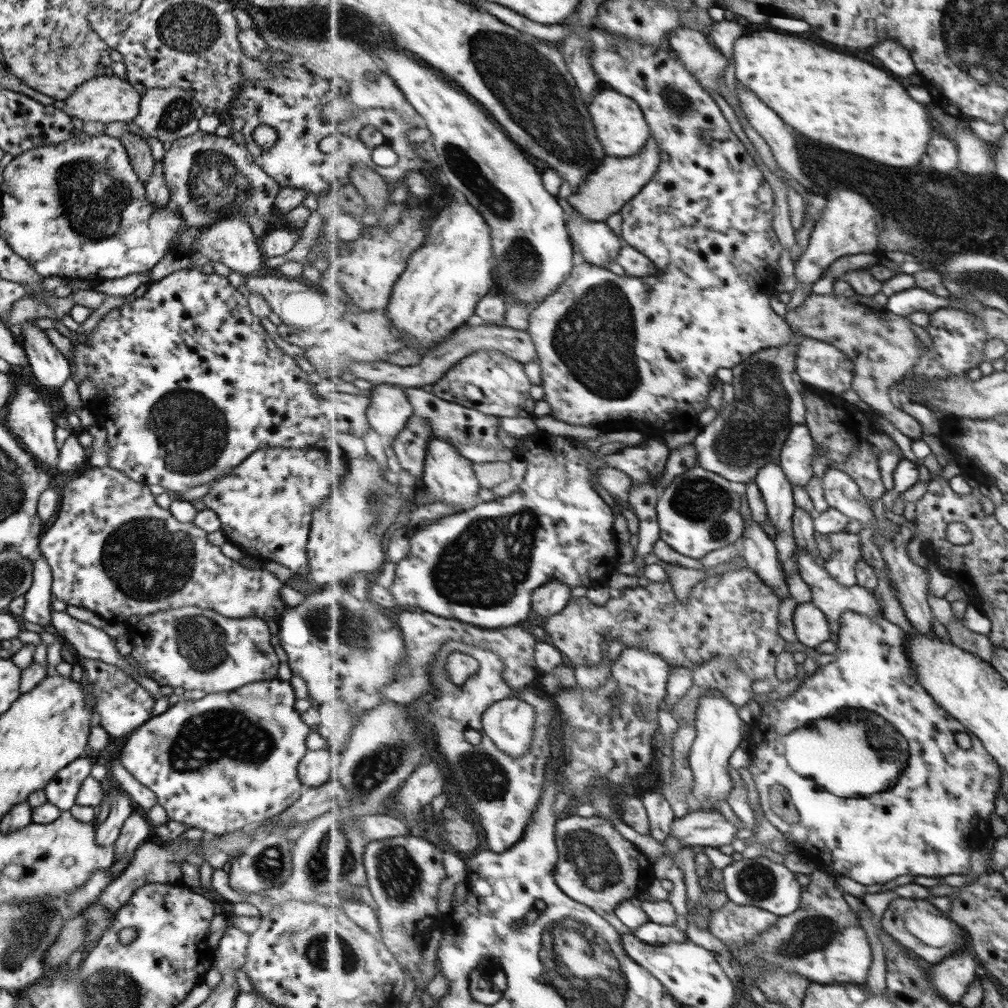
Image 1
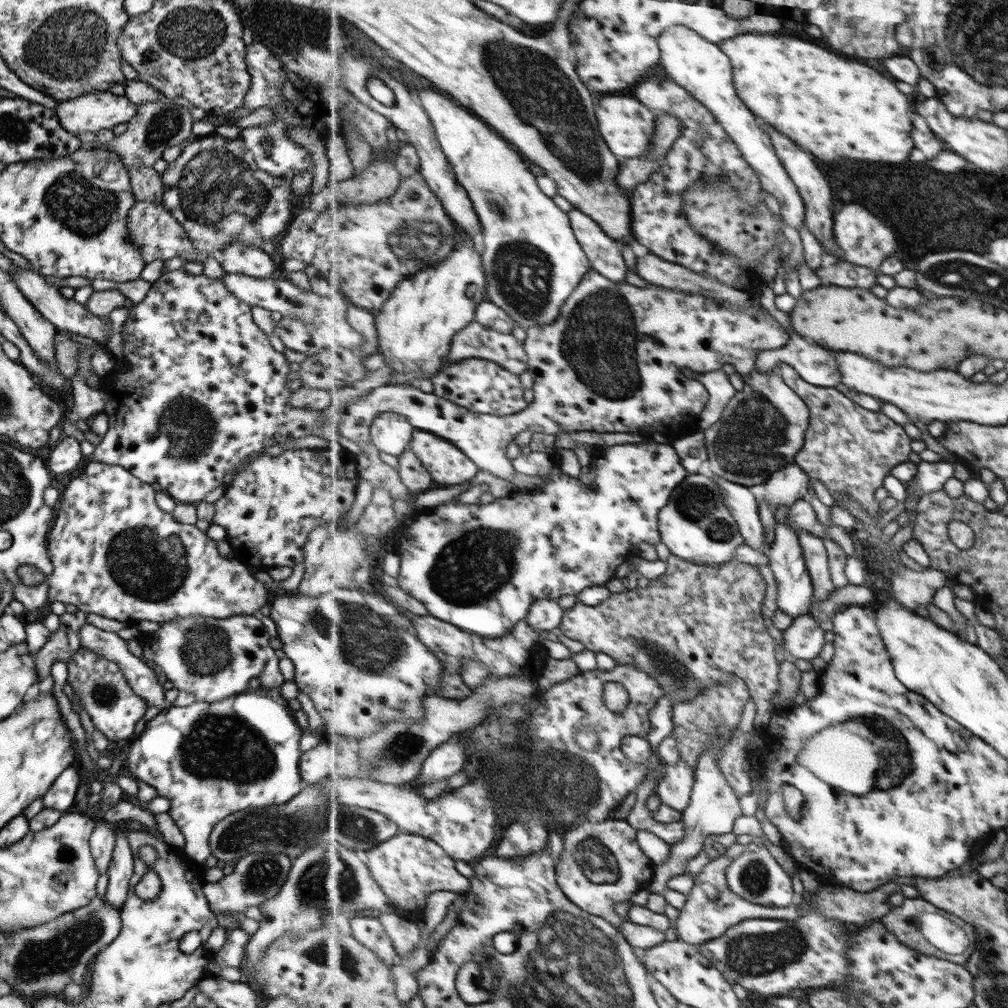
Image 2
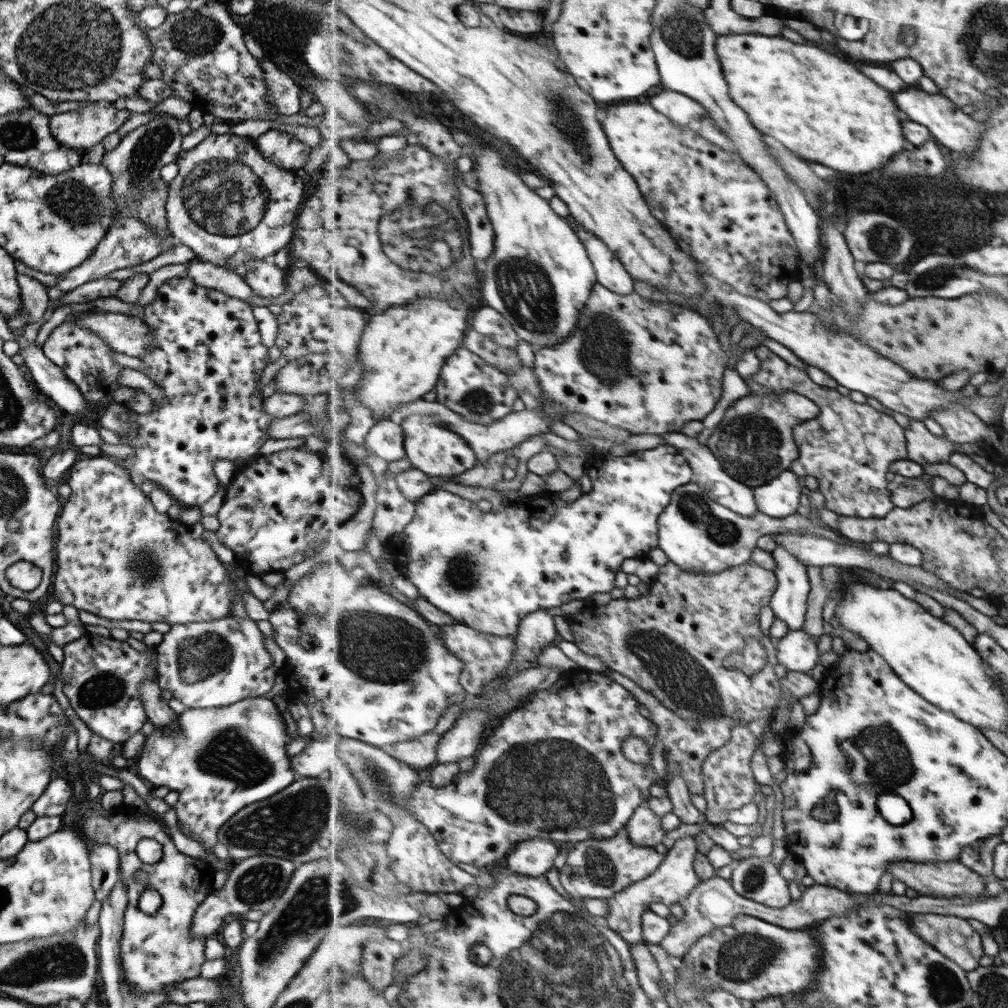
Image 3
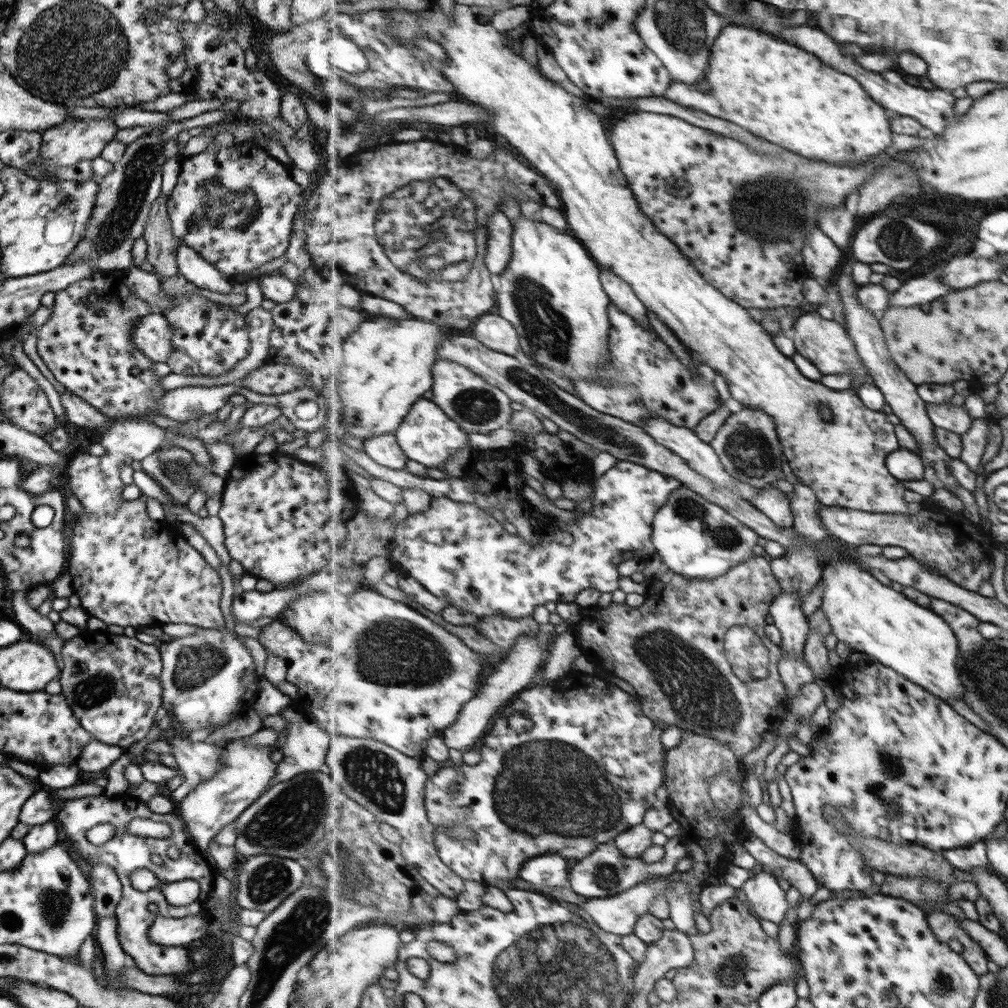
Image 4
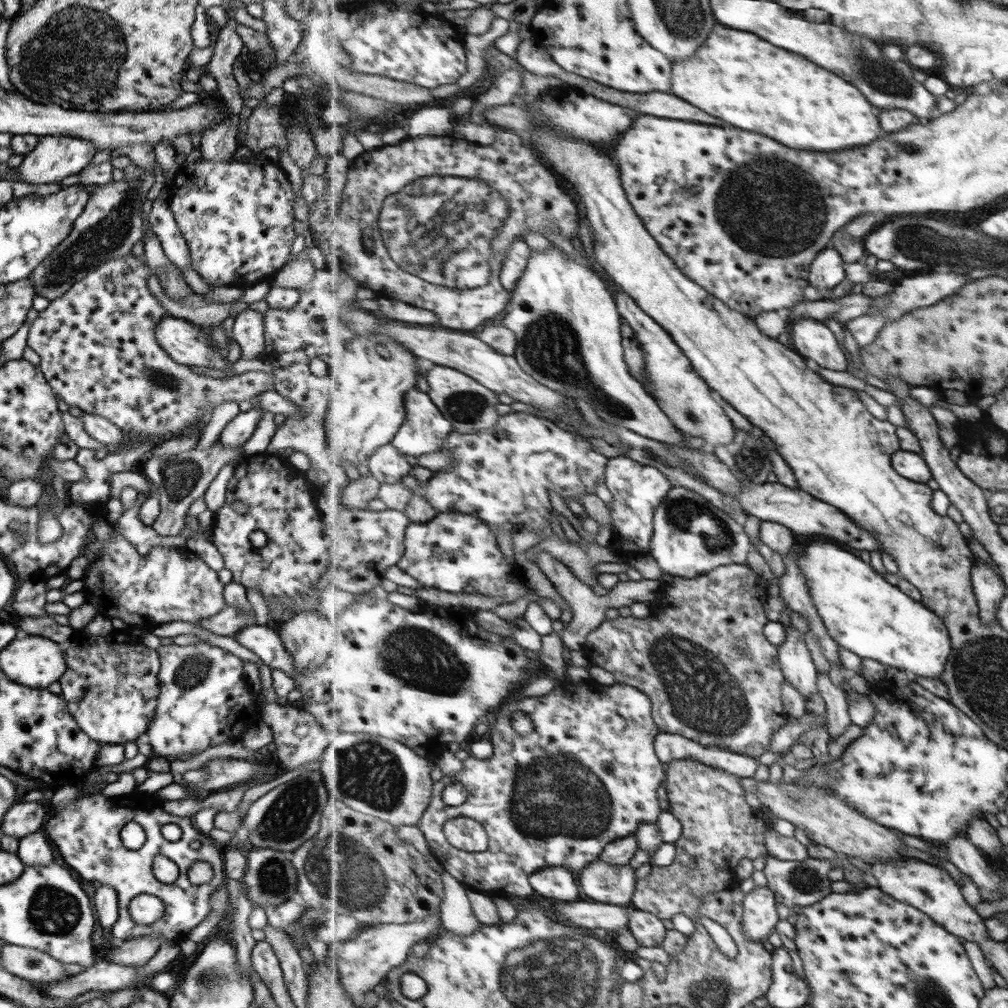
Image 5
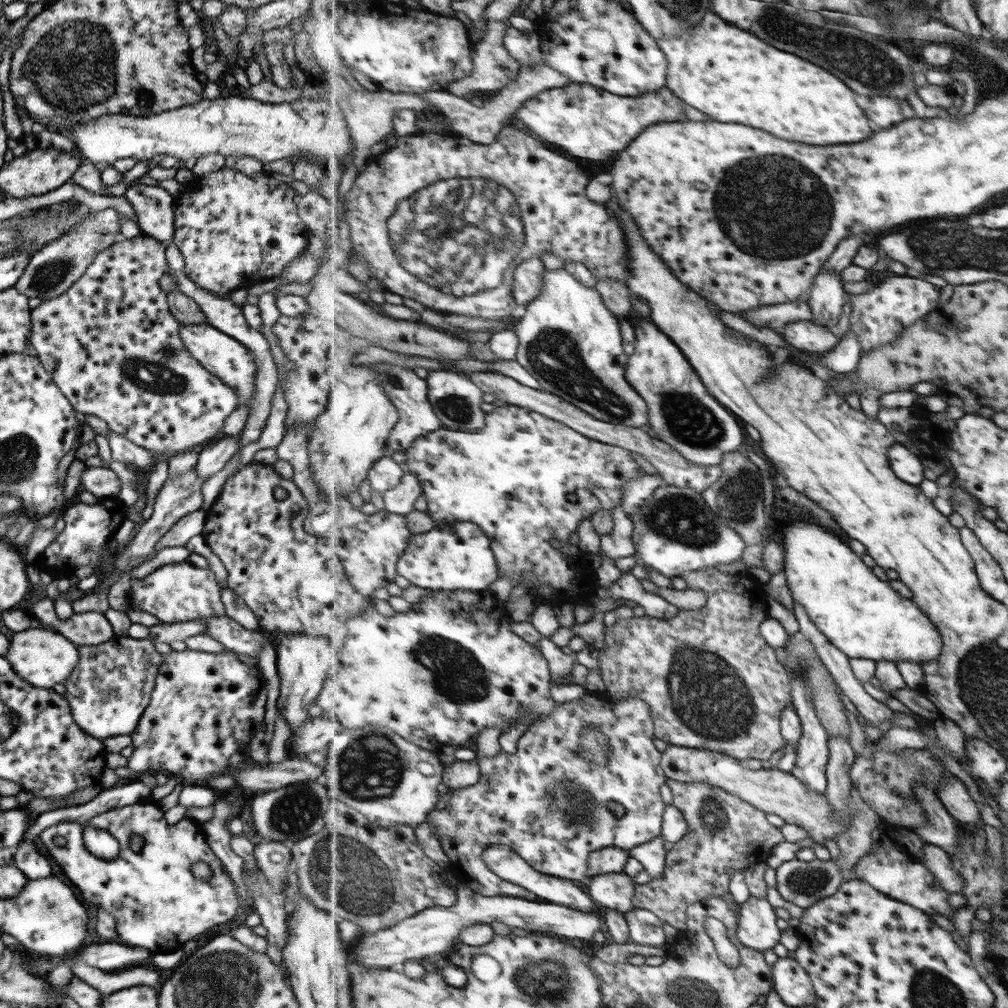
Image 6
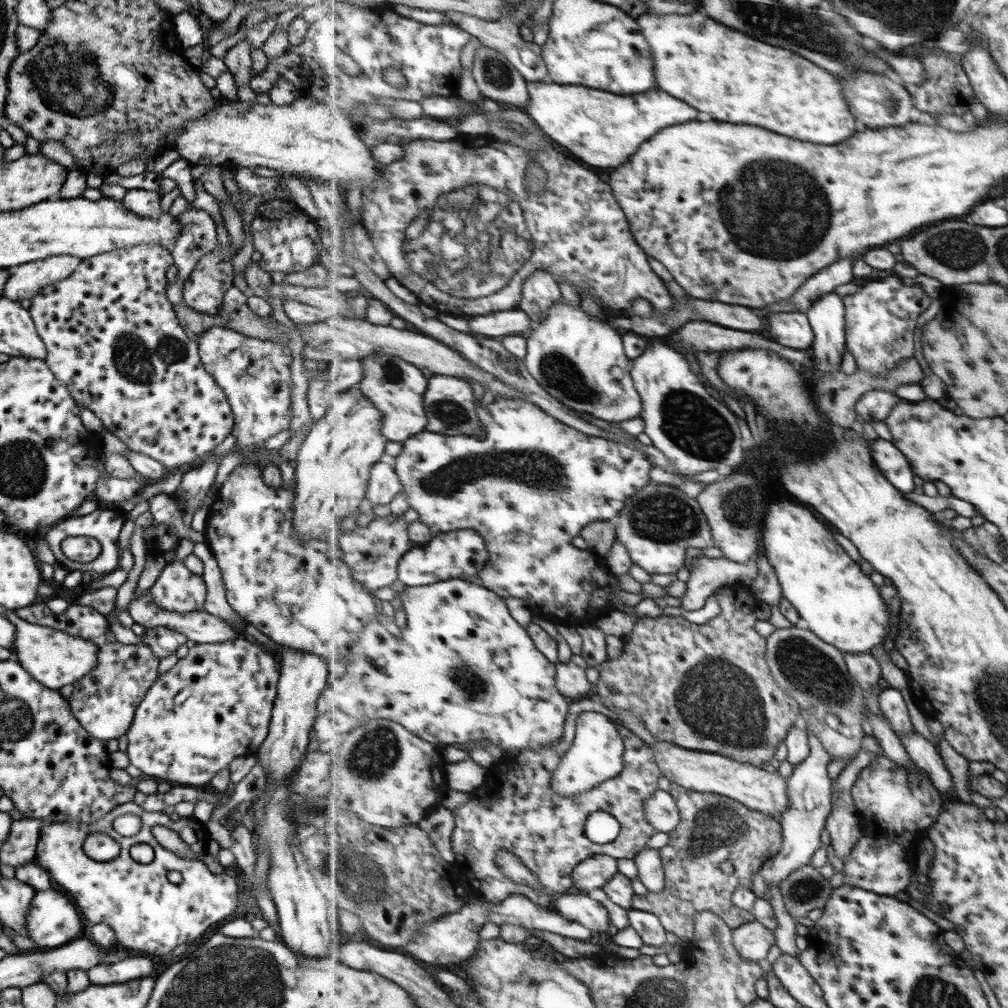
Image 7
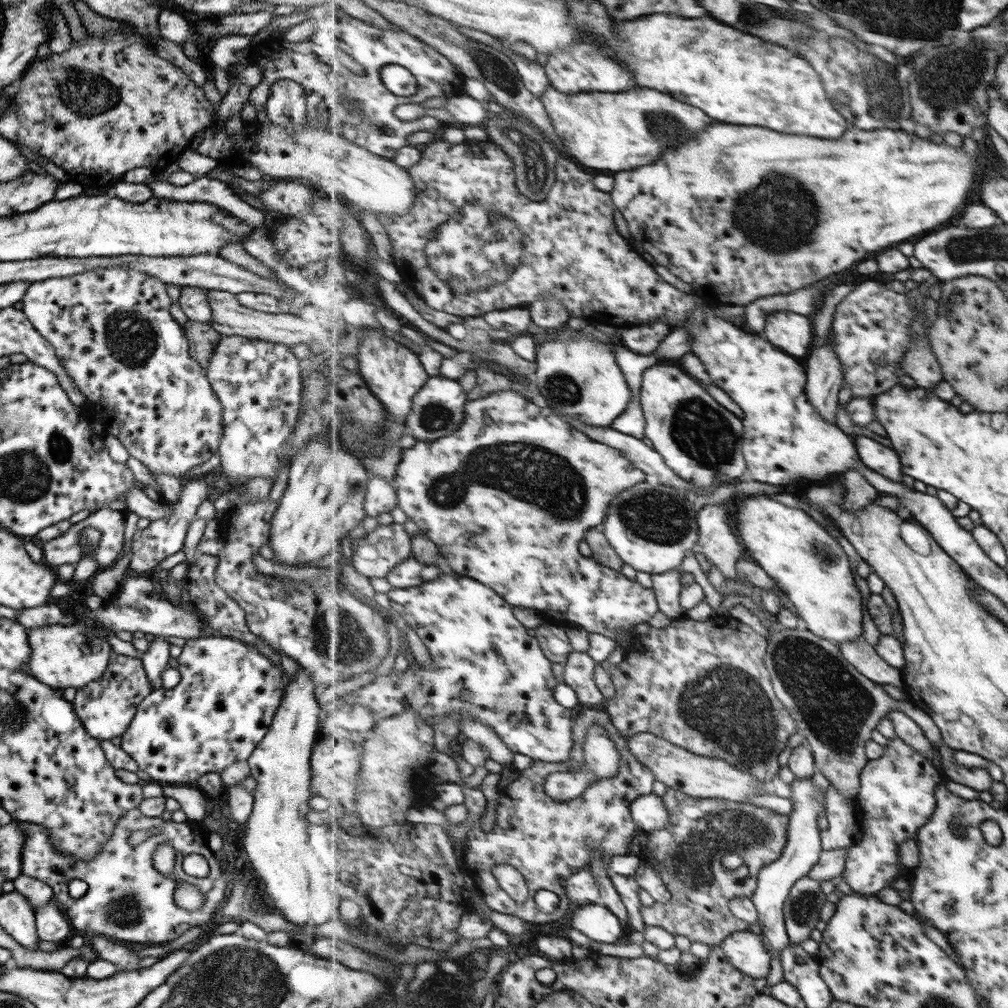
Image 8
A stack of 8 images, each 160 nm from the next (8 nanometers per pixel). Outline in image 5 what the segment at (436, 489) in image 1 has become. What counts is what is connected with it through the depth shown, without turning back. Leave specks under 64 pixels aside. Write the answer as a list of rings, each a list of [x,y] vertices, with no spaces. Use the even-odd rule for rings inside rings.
[[[411,388],[405,407],[408,412],[406,422],[391,443],[401,454],[414,457],[441,450],[455,427],[442,415],[428,393]]]

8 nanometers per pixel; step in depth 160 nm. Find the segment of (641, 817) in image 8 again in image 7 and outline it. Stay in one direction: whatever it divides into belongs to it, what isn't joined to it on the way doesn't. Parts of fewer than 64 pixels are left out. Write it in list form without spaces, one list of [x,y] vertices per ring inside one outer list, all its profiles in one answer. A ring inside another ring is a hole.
[[[658,790],[644,802],[649,823],[659,832],[670,834],[681,824],[681,812],[670,791]]]

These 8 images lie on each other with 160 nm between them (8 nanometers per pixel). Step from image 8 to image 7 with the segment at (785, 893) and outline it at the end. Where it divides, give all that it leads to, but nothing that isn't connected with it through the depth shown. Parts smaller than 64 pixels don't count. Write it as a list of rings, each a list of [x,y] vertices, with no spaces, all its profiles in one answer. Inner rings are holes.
[[[806,728],[811,745],[811,754],[801,764],[794,765],[794,773],[788,778],[789,808],[781,816],[784,844],[780,854],[762,866],[760,873],[765,876],[767,885],[781,885],[802,866],[811,865],[813,855],[823,847],[821,834],[826,830],[827,819],[833,810],[832,786],[834,779],[829,778],[827,766],[832,756],[826,751],[823,743]]]

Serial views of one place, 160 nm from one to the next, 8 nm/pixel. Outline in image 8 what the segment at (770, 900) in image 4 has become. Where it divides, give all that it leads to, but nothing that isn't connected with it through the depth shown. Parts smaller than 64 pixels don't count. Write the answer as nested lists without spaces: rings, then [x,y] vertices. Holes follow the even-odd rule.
[[[751,931],[734,932],[720,948],[733,967],[753,978],[766,978],[771,972],[771,958],[764,936]]]

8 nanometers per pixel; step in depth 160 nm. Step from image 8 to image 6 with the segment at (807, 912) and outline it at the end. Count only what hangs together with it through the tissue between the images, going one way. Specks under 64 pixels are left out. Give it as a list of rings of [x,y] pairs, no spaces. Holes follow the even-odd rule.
[[[793,859],[777,869],[777,890],[785,901],[807,909],[839,892],[847,882],[835,860],[804,862]]]

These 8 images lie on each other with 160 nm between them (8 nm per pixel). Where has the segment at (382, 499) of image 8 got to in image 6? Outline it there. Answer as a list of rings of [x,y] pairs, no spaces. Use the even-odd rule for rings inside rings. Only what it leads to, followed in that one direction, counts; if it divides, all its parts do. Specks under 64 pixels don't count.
[[[387,454],[383,458],[380,458],[369,471],[367,487],[383,495],[387,491],[400,486],[406,474],[405,467],[402,464],[397,464],[390,457],[390,454]]]

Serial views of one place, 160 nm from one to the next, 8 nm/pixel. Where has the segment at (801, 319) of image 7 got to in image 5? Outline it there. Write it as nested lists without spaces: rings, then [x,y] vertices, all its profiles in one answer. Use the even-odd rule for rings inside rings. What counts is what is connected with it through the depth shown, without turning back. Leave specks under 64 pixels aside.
[[[805,318],[790,324],[791,341],[799,355],[832,371],[847,372],[849,362],[839,346],[837,336],[825,323]]]

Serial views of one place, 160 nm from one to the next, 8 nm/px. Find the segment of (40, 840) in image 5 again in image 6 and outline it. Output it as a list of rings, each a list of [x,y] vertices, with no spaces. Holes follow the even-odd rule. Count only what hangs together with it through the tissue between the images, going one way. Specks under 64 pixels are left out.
[[[21,842],[13,854],[12,865],[23,873],[26,880],[37,880],[51,876],[51,866],[39,854],[38,848],[37,842]]]

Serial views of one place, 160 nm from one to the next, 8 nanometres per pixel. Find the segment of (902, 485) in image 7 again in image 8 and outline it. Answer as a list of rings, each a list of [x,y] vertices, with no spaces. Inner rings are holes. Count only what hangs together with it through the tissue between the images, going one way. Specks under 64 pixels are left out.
[[[859,435],[856,438],[857,450],[871,470],[879,470],[883,476],[889,476],[895,482],[901,482],[901,460],[899,454],[869,436]]]

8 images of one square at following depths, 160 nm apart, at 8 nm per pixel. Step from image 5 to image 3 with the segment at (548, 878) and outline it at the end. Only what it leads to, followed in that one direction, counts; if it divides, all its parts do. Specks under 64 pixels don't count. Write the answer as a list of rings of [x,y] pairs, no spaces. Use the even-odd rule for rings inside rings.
[[[543,838],[525,842],[511,853],[509,869],[527,876],[545,876],[555,866],[559,848],[557,844]]]

